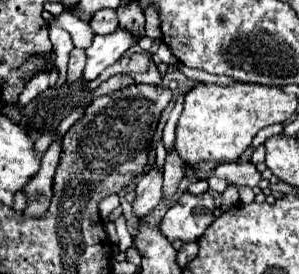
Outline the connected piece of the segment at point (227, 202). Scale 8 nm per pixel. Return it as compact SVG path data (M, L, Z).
M228 184L228 188L222 192L222 206L220 210L230 210L232 206L236 206L240 202L240 194L238 194L238 186L236 184Z

